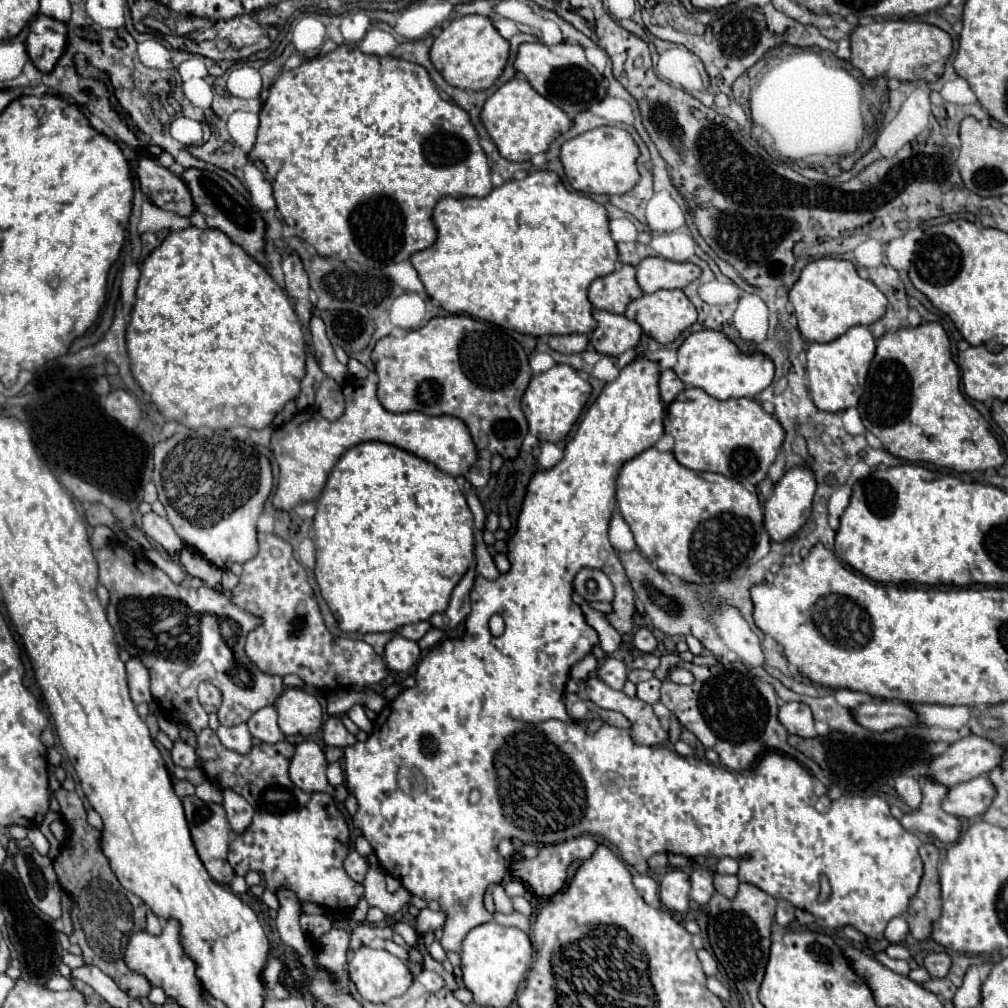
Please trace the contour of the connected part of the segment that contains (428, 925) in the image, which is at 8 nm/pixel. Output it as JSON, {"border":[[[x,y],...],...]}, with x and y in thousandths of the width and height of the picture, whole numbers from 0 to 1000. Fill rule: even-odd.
{"border":[[[420,901],[418,907],[416,907],[416,911],[414,911],[412,923],[414,923],[418,929],[422,929],[424,925],[430,925],[430,923],[438,921],[438,919],[441,917],[441,913],[443,913],[443,909],[441,909],[439,903],[434,903],[434,905],[432,905],[432,903]]]}

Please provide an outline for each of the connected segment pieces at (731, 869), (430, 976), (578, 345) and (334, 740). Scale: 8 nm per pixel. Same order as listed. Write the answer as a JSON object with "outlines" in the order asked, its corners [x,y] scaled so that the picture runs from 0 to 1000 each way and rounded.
{"outlines":[[[[715,851],[711,855],[711,865],[713,867],[731,867],[731,861],[733,861],[733,855],[729,851]]],[[[418,962],[412,970],[414,970],[414,972],[422,978],[422,982],[426,982],[426,984],[434,984],[434,982],[438,982],[438,980],[441,978],[439,970],[438,970],[434,964],[428,964],[428,962]]],[[[566,331],[566,333],[547,333],[543,337],[543,341],[557,349],[557,351],[572,351],[572,349],[578,349],[584,341],[584,335],[578,333],[578,331]]],[[[328,710],[322,720],[320,720],[320,734],[324,740],[336,740],[336,742],[342,742],[342,740],[348,740],[352,738],[352,730],[348,726],[344,726],[344,722],[340,720],[338,712],[336,710]]]]}

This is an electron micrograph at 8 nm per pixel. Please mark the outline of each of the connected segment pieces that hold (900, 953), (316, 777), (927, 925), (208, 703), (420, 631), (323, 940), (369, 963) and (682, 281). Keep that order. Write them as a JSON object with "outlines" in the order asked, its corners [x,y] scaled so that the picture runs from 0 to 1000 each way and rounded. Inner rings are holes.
{"outlines":[[[[883,937],[878,945],[884,950],[899,952],[905,962],[911,960],[911,956],[904,950],[902,942],[896,937]]],[[[303,734],[293,742],[293,750],[287,760],[289,776],[303,786],[330,788],[330,780],[324,776],[324,754],[318,740],[311,734]]],[[[920,835],[914,839],[914,851],[918,857],[918,867],[912,877],[910,889],[904,893],[902,905],[896,911],[902,917],[904,929],[918,933],[924,927],[924,917],[934,909],[934,883],[932,883],[932,843],[928,837]]],[[[199,677],[196,681],[195,689],[201,701],[218,701],[219,687],[209,677]]],[[[414,617],[414,619],[404,619],[396,625],[398,631],[406,633],[406,635],[418,635],[426,625],[428,625],[428,617]]],[[[330,921],[314,933],[314,956],[324,960],[328,966],[336,968],[344,956],[346,927],[342,923]]],[[[360,938],[348,946],[346,968],[352,974],[356,986],[370,996],[384,996],[388,990],[400,988],[404,980],[410,976],[410,966],[402,958],[402,954],[398,954],[394,948],[386,946],[384,942],[372,942],[366,938]]],[[[640,256],[632,262],[632,280],[640,292],[656,286],[670,288],[680,286],[684,280],[695,274],[695,266],[686,260],[668,260],[658,256]]]]}

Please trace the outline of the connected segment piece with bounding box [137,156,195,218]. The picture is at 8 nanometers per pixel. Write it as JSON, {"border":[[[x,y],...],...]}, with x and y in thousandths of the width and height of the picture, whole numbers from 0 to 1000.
{"border":[[[144,155],[138,157],[136,175],[140,181],[140,188],[150,194],[152,202],[160,208],[168,208],[184,216],[193,210],[193,202],[189,190],[186,188],[186,183],[166,167],[154,163],[154,159]]]}

